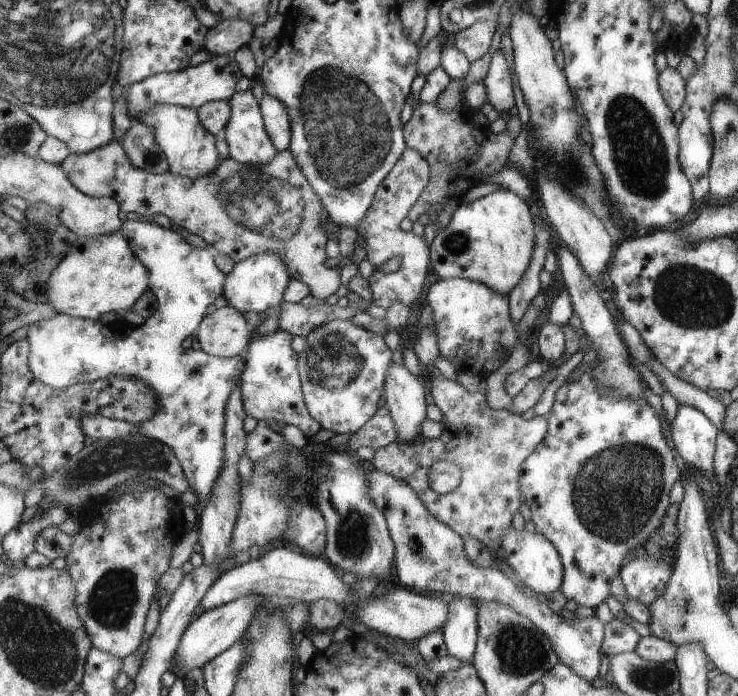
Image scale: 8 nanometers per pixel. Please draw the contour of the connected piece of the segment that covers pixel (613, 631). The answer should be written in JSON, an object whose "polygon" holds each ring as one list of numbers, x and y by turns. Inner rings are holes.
{"polygon":[[613,619,606,624,603,640,604,655,616,656,620,652,632,652,642,640,640,634,626,621]]}

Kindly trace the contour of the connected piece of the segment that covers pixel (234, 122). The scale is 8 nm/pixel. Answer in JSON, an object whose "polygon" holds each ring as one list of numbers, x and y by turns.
{"polygon":[[251,91,236,92,234,96,228,99,232,112,228,120,228,124,224,126,224,138,229,146,229,156,240,164,256,164,262,165,270,163,277,155,279,150,272,143,271,136,267,132,266,122,262,114,262,106,259,104]]}

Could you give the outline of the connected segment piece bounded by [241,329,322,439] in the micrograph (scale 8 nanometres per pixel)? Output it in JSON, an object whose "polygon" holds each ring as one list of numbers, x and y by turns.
{"polygon":[[281,329,271,336,257,336,252,340,251,347,246,349,246,367,241,376,244,409,249,417,257,421,277,420,286,425,295,425,310,439,316,432,320,432,322,426,307,410,302,380,298,378,299,356,292,350,290,342,291,334]]}

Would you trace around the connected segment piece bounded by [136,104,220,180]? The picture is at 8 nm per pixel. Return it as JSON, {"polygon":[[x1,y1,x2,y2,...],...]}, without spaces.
{"polygon":[[156,104,156,107,148,110,146,114,140,114,140,118,136,120,136,123,138,122,154,129,156,142,168,159,170,172,194,180,194,178,212,174,212,170,216,170,216,166,220,164,220,155,216,150,216,137,202,126,194,108]]}

